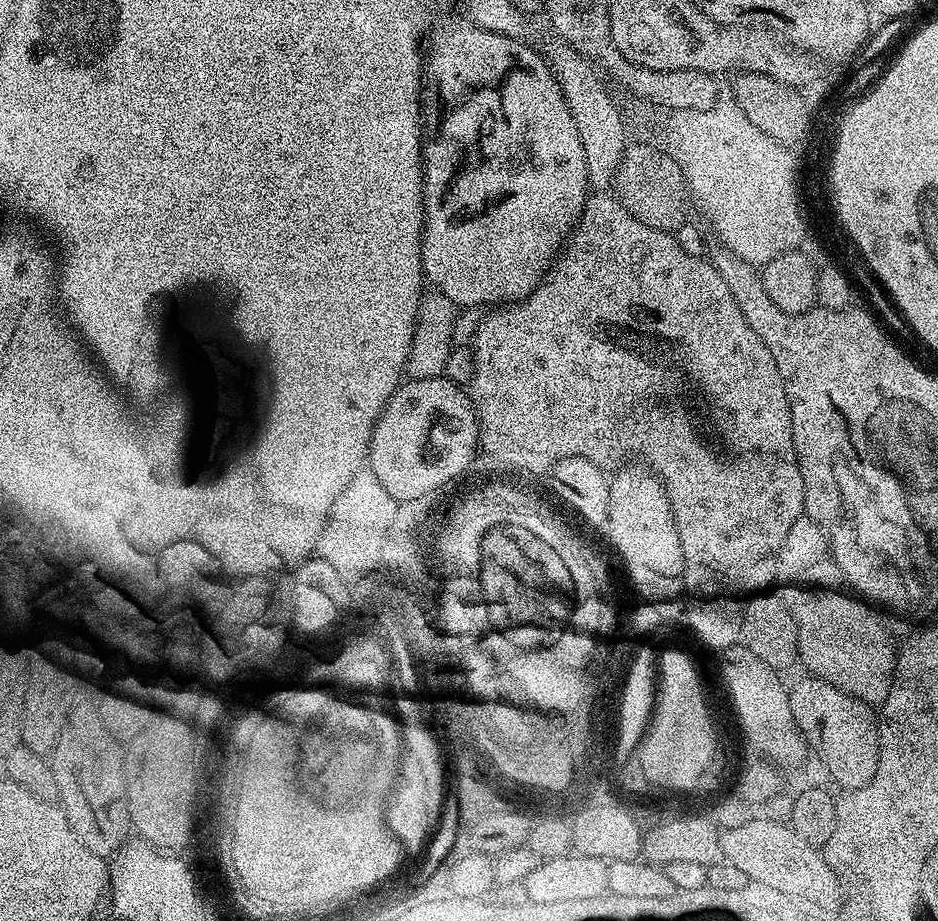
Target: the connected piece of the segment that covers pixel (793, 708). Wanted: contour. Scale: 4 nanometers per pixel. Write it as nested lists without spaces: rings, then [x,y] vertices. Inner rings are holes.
[[[805,675],[805,680],[800,680],[796,685],[791,685],[788,701],[790,702],[790,714],[794,714],[794,722],[804,736],[807,747],[816,751],[818,759],[824,763],[826,771],[832,775],[834,783],[840,790],[849,788],[861,788],[874,778],[874,770],[878,770],[878,758],[880,757],[880,729],[878,716],[875,711],[864,701],[843,692],[838,686],[834,686],[828,680],[822,680],[819,676]]]

